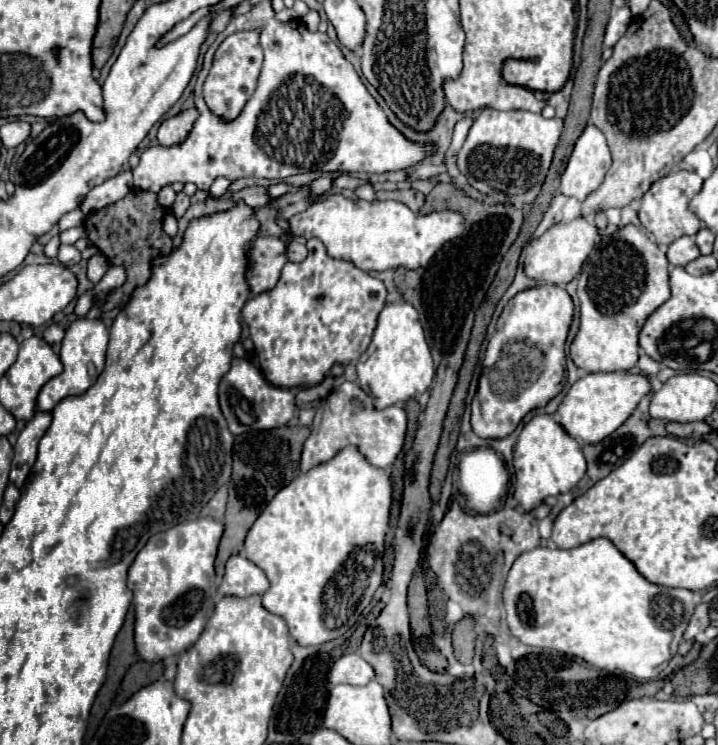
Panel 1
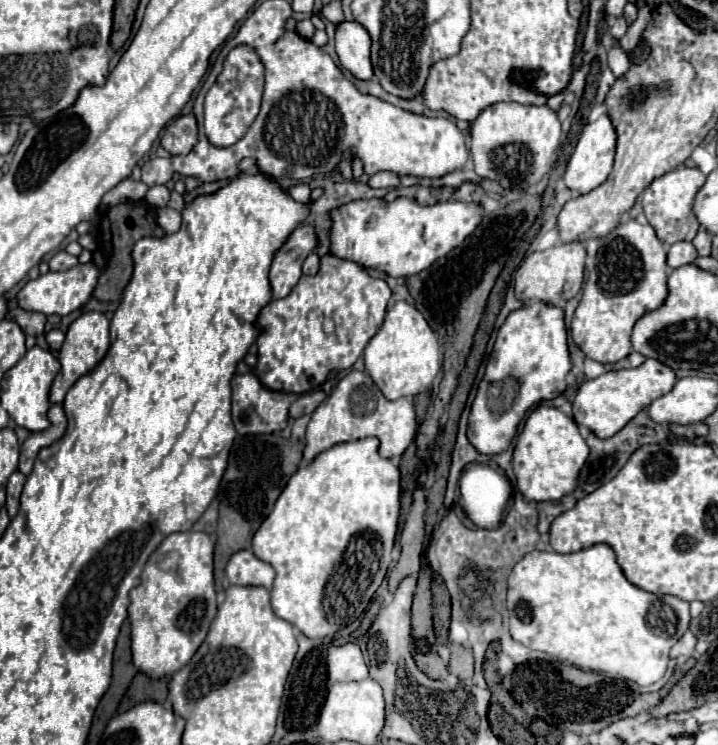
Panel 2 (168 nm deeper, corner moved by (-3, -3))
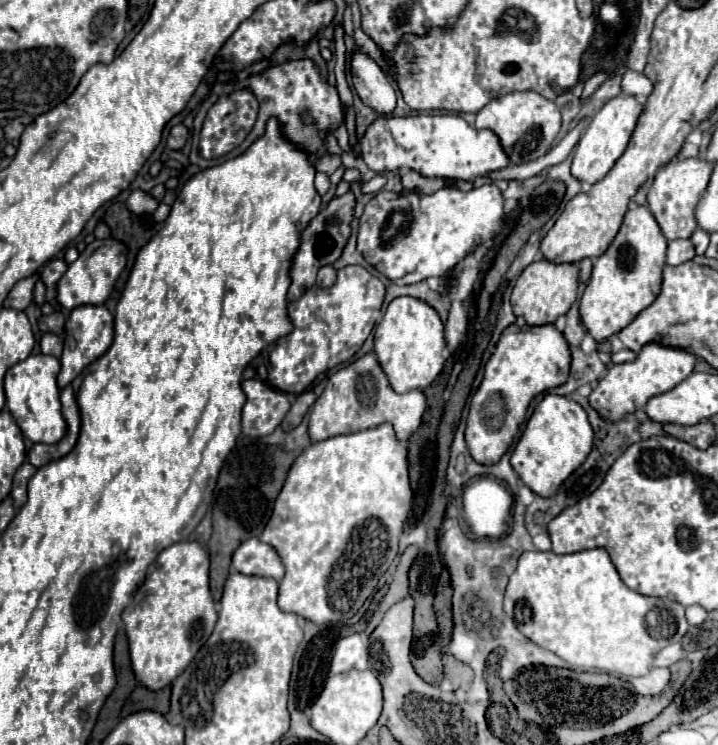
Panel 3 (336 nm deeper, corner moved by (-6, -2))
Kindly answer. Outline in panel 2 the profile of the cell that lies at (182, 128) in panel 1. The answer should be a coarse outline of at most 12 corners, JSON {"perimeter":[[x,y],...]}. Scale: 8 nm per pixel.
{"perimeter":[[192,114],[178,116],[160,140],[170,154],[188,154],[198,142]]}

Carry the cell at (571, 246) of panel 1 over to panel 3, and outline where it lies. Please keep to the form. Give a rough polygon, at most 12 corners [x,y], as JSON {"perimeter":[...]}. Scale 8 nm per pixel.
{"perimeter":[[545,259],[519,275],[513,313],[531,327],[575,303],[579,269]]}

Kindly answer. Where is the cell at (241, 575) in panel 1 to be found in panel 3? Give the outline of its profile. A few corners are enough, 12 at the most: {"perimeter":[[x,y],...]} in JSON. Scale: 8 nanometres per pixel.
{"perimeter":[[257,537],[237,547],[231,565],[239,573],[281,581],[277,551]]}

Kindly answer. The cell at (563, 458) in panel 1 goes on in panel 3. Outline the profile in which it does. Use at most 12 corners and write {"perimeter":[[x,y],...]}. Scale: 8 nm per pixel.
{"perimeter":[[547,393],[511,453],[551,497],[593,447],[587,411]]}

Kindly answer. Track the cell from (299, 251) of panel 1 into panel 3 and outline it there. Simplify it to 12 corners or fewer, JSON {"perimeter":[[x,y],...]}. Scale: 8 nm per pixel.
{"perimeter":[[321,267],[317,273],[319,287],[331,287],[337,279],[337,271]]}

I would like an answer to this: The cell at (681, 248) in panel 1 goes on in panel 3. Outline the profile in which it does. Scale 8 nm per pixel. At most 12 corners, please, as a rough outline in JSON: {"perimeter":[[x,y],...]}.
{"perimeter":[[691,239],[669,241],[667,263],[681,265],[695,257]]}

